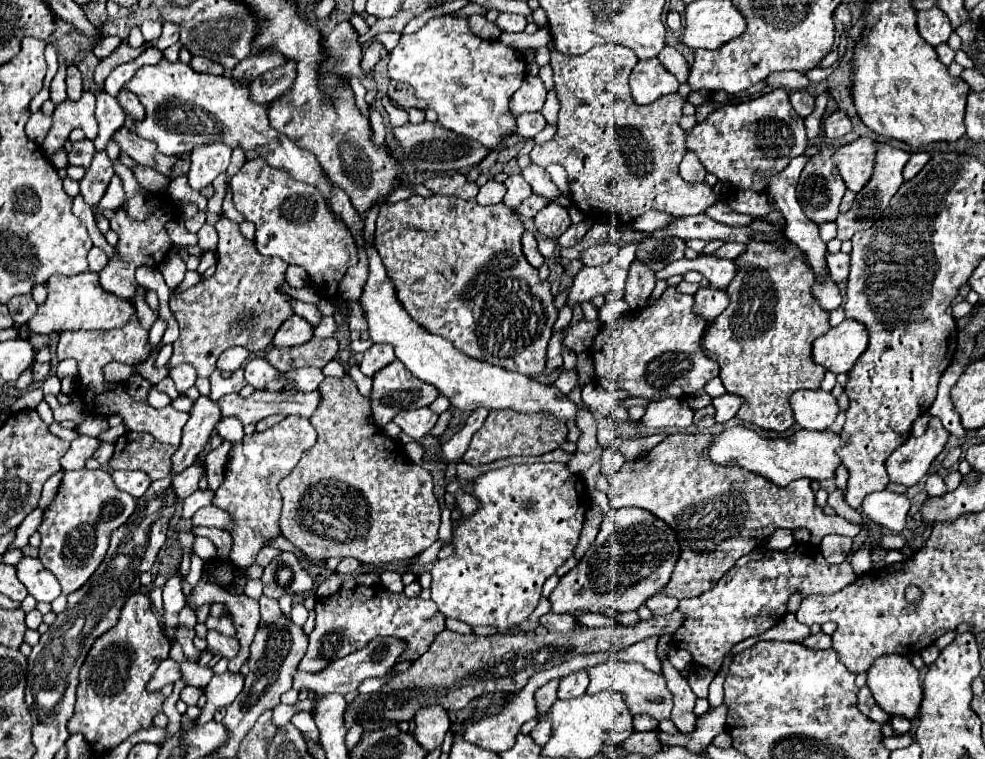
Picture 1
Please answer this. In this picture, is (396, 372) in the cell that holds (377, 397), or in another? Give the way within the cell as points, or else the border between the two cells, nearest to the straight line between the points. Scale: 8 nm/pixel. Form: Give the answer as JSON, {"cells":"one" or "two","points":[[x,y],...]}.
{"cells":"one","points":[[382,380]]}

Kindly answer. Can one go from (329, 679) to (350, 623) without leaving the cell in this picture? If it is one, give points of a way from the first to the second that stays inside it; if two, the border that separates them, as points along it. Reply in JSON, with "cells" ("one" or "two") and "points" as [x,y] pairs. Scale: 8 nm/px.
{"cells":"two","points":[[298,670],[311,673],[322,672],[334,660],[342,659],[355,651],[363,649],[364,646],[367,646],[377,637],[394,637],[402,641]]}

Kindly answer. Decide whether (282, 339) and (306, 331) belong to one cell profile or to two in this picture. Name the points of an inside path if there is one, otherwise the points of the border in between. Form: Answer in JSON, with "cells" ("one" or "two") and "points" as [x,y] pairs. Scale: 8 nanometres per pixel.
{"cells":"one","points":[[294,339]]}

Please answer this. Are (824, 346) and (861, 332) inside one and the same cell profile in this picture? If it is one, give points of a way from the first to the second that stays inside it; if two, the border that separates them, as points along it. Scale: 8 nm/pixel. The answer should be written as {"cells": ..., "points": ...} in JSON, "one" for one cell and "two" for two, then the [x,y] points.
{"cells":"one","points":[[842,339]]}

